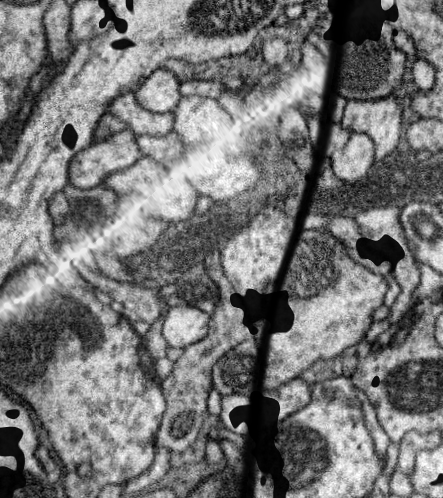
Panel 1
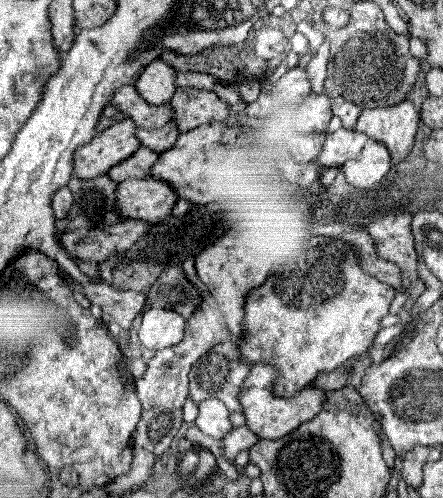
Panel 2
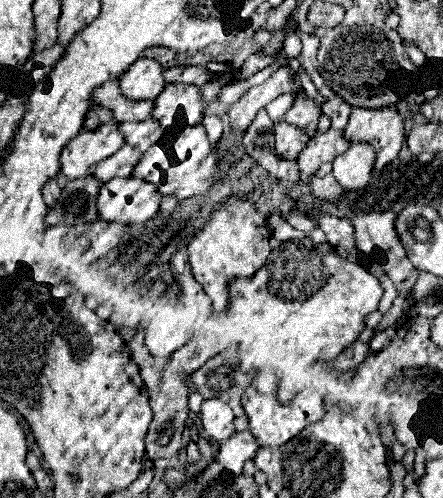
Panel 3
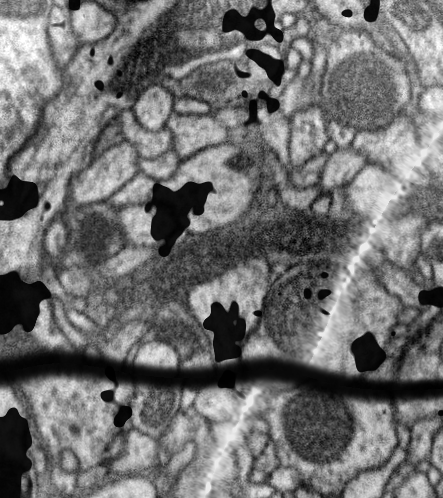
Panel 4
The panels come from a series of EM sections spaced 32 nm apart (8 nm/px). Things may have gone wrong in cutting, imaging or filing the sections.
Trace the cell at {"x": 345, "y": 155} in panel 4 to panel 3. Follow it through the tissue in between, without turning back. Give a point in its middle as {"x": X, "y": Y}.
{"x": 324, "y": 148}

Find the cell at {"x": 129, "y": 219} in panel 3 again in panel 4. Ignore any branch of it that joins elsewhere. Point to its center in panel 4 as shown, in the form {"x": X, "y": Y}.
{"x": 145, "y": 225}

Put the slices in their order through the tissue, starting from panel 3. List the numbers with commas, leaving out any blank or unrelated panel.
3, 1, 2, 4

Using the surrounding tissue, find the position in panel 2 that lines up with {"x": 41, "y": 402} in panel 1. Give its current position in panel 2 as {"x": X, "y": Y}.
{"x": 24, "y": 406}

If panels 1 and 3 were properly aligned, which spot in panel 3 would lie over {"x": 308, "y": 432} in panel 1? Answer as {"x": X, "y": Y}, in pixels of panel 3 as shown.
{"x": 326, "y": 445}

